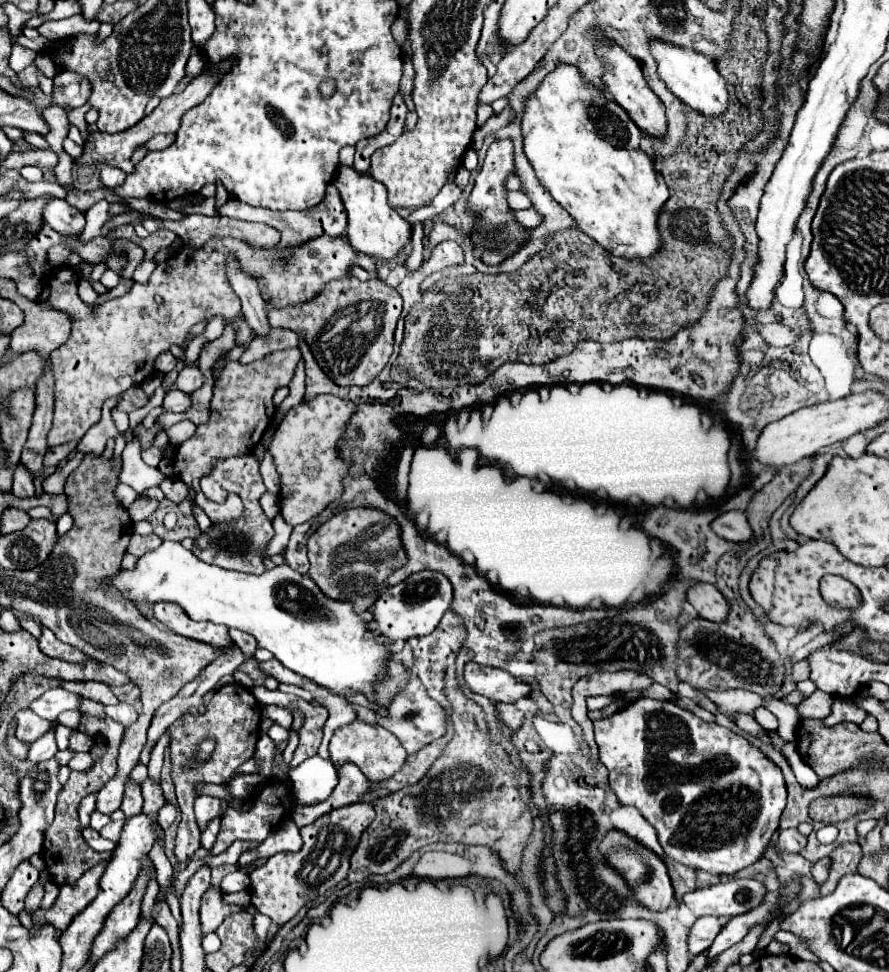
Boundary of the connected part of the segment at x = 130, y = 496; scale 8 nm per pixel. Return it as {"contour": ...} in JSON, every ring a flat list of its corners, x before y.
{"contour":[[119,483,115,489,115,497,125,508,128,508,131,503,136,499,137,493,128,485]]}

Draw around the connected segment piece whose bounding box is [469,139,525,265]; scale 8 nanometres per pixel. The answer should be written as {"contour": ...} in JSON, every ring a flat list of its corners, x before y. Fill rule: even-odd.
{"contour":[[511,139,491,143,489,149,487,149,487,155,485,155,485,161,483,161,483,169,477,175,473,193,469,197,469,209,475,211,479,217,483,217,483,223,475,229,477,235,473,235,473,243,475,243,475,247,479,247,483,251,481,259,487,265,497,265,503,259,507,259,515,251,515,247,519,247,523,243,523,237,525,237,525,227,519,225,509,215,509,205,505,201,507,191,503,187,503,181,511,173,513,173,513,145,511,145]]}

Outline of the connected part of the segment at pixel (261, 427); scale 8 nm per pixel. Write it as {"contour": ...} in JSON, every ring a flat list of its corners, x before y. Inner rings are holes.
{"contour":[[297,347,285,351,271,351,263,359,257,359,247,365,239,361,225,361,225,357,227,357,225,353,219,357,219,361,223,361,223,369,215,379,213,399,209,407,209,421,197,425,195,435,177,445,173,455,173,479,183,481,187,487,195,491,195,503,207,513,211,523,237,521,242,516,243,503,234,493,229,494,222,504,209,501,199,489,199,477,203,477,203,473,211,469,211,461,219,457,243,457,253,451,253,447,261,441,265,429,273,421,275,415,273,393,279,387,289,385,301,353]]}

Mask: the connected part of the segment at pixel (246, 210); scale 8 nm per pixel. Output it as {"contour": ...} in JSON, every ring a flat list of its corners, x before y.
{"contour":[[329,187,325,199,307,211,283,211,283,213,279,213,279,211,261,209,261,207,253,207,253,205,229,199,221,207,221,215,241,219,241,221,259,221,259,223,265,223,265,225,277,229,281,233,281,241,279,241,277,249,295,249,295,247,299,247,315,237,321,237,321,235,341,237,345,233,345,227,347,227,347,213,343,213,343,203,341,203,339,191,335,187]]}

